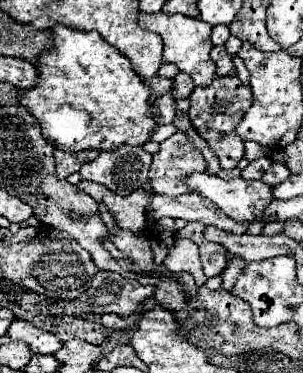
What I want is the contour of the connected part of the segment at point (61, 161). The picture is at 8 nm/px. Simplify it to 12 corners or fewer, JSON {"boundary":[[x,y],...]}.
{"boundary":[[54,148],[56,176],[60,180],[96,160],[100,152],[64,152]]}

